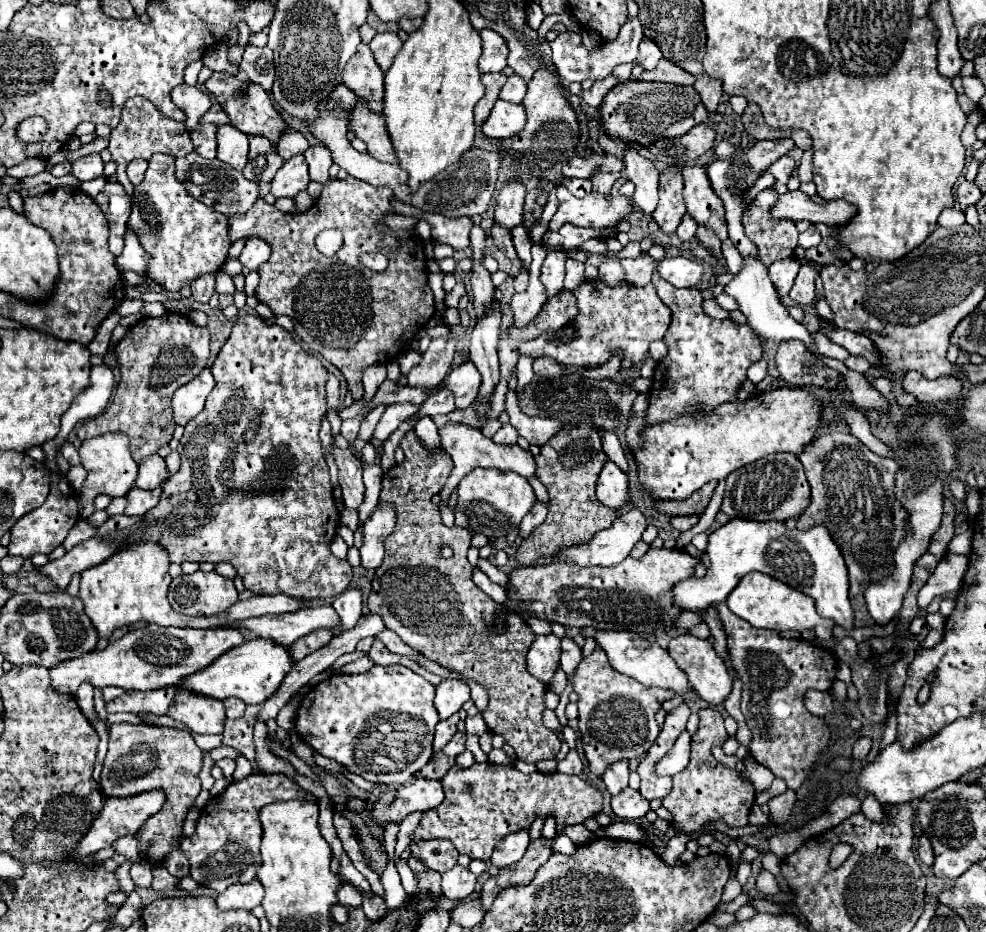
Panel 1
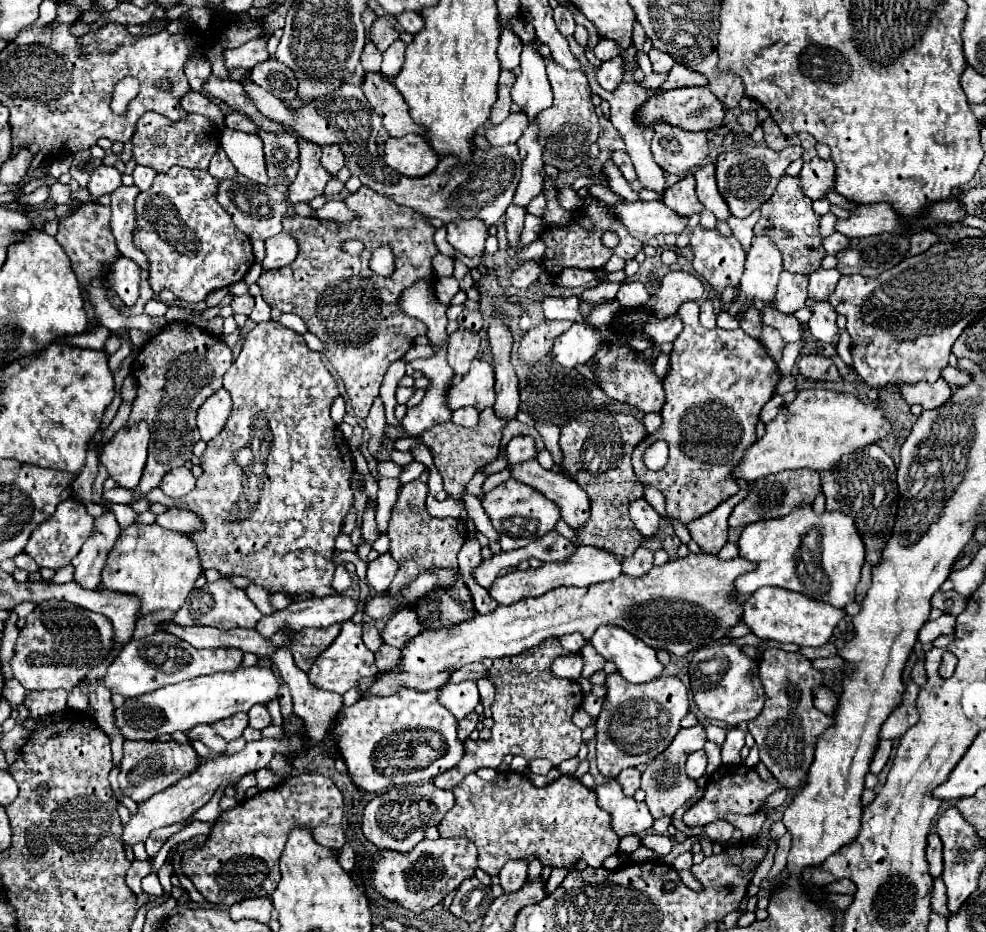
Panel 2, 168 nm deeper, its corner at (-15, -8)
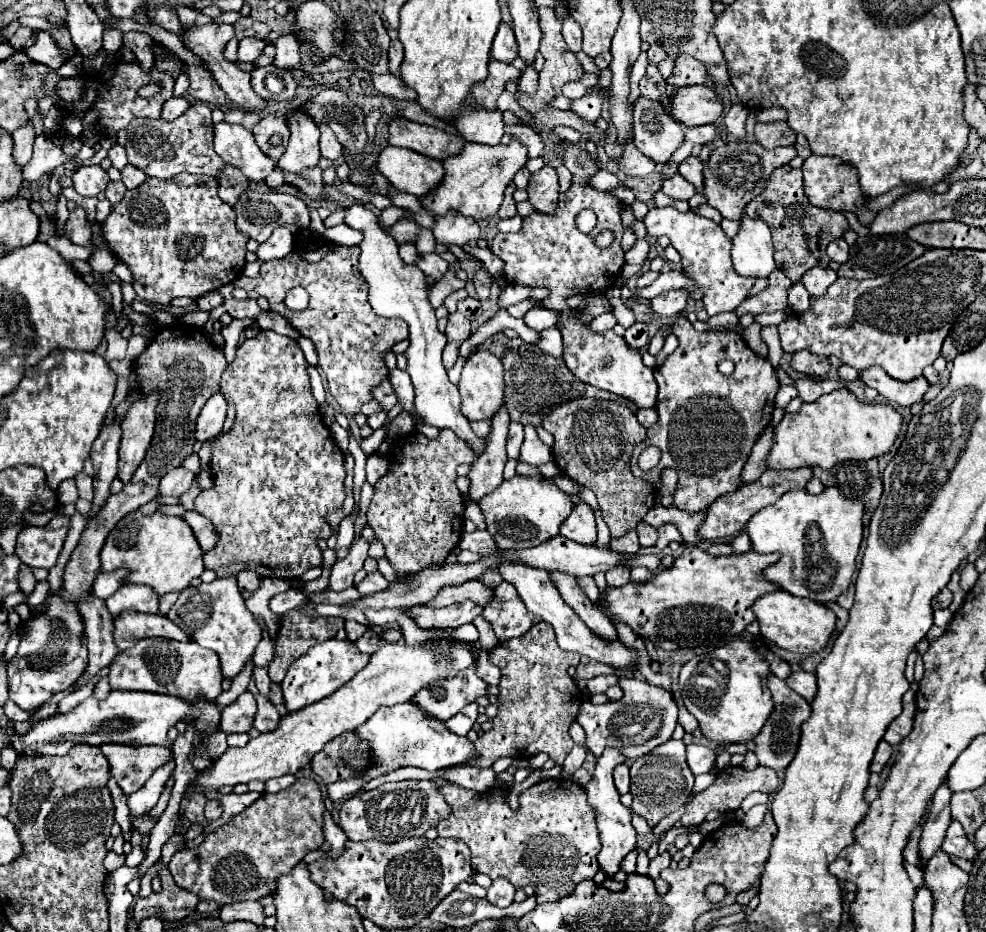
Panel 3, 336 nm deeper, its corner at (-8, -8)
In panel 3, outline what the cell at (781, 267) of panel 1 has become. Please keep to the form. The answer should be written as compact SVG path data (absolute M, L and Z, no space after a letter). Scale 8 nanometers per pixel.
M776 270L772 276L768 276L770 286L760 292L758 296L748 296L736 310L734 314L740 318L744 314L758 316L762 312L776 312L776 310L786 310L788 308L788 288L792 286L792 280L784 276L784 272Z

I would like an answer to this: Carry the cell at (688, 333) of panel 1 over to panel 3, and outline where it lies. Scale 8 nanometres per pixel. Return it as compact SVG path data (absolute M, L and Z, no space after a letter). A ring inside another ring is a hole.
M684 316L674 322L672 332L676 334L680 344L660 366L654 368L654 378L658 384L656 408L658 408L660 418L652 428L648 428L646 440L634 448L630 464L632 464L634 476L654 484L656 488L660 488L660 472L664 468L674 468L678 472L678 488L674 494L674 506L686 512L700 512L700 510L706 510L708 504L714 502L718 496L740 488L742 484L740 474L752 452L752 446L756 444L758 436L764 432L764 428L772 420L774 396L780 388L780 382L772 364L766 358L754 354L746 346L746 342L734 332L712 332L712 330L698 332ZM724 358L734 360L736 364L736 370L730 376L722 376L718 372L718 362ZM648 446L656 446L662 452L662 458L658 466L644 472L638 466L638 456Z

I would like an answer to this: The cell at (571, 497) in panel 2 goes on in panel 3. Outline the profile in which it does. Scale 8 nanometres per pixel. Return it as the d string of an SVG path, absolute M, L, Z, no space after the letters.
M584 502L574 506L572 514L560 526L560 536L578 544L596 544L596 522L592 508Z

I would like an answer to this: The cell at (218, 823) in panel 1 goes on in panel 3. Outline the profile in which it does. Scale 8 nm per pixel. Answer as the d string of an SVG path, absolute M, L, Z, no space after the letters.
M296 780L294 786L282 792L262 794L232 822L210 832L200 846L174 854L168 868L180 888L198 894L202 900L214 900L220 906L260 900L274 894L276 880L282 874L288 874L310 850L322 846L322 812L324 800L318 784Z

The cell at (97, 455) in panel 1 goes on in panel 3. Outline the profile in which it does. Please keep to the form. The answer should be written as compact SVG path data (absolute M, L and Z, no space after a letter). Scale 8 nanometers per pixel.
M160 392L140 396L122 420L122 442L118 452L118 478L122 482L128 482L132 478L132 474L146 456L146 450L154 436L158 400Z

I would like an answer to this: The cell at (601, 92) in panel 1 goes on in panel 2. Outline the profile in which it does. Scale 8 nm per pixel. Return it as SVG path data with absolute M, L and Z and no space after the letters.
M653 72L651 76L645 76L645 80L641 80L639 86L645 88L645 90L649 90L649 92L651 92L651 90L659 90L659 86L663 84L665 78L667 78L667 76L663 76L663 74L655 74L655 72Z

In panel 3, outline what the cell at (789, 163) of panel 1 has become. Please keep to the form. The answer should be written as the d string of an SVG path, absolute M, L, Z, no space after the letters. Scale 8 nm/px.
M812 154L804 160L802 172L804 172L804 192L814 206L826 208L826 210L832 208L836 212L854 212L862 226L872 224L872 220L876 218L876 212L866 208L870 198L866 198L862 194L860 184L858 184L858 172L854 170L852 164L838 160L838 156L816 156L816 154Z

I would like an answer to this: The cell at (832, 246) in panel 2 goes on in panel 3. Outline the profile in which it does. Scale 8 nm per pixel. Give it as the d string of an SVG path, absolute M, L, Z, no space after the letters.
M838 238L832 244L828 244L826 254L828 254L830 260L834 260L838 264L844 264L848 260L848 244L846 244L846 240L844 238Z

